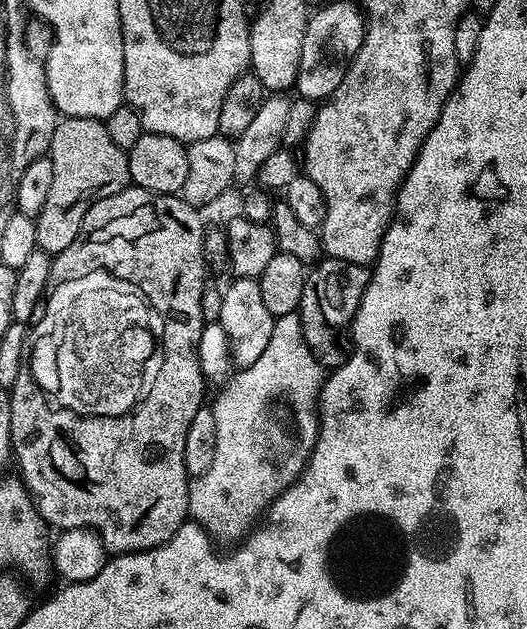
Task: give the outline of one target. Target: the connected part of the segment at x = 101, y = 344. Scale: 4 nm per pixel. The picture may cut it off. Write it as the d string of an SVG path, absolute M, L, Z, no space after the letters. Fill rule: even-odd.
M110 266L95 267L94 270L78 274L78 278L57 283L45 299L44 314L45 310L47 330L39 336L38 346L29 347L28 369L32 372L36 384L40 384L40 388L46 393L51 406L72 412L81 418L85 414L104 414L107 419L110 419L112 414L122 414L120 418L130 418L130 414L134 414L134 410L138 410L138 406L142 406L142 402L146 402L146 398L154 394L154 382L158 382L158 374L162 374L162 366L166 366L166 322L170 322L170 318L166 318L166 314L158 310L158 302L154 302L154 298L150 298L150 294L142 290L142 282L134 282L134 278L126 278L126 274L110 270Z

